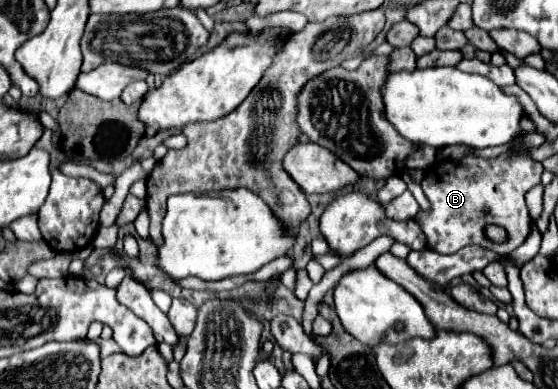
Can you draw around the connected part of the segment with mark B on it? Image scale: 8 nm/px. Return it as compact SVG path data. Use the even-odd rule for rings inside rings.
M514 145L512 151L494 159L464 155L460 159L444 159L442 163L436 161L426 169L428 173L420 185L430 201L430 209L418 211L416 221L420 221L420 229L424 231L426 243L432 251L452 255L458 249L474 243L506 255L526 241L532 229L532 219L524 195L540 183L542 175L542 163L530 159L526 151L526 145ZM486 225L502 225L508 233L506 241L492 243L484 235Z

